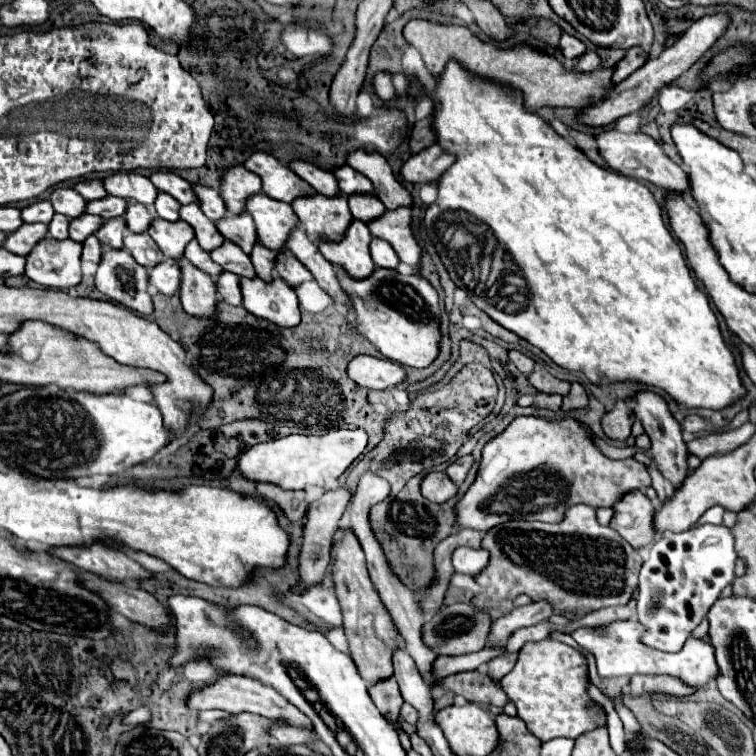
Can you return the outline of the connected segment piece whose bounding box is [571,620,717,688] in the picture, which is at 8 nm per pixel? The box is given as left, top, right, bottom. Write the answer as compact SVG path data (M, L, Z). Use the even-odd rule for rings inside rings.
M617 620L605 626L605 630L597 628L581 628L573 632L573 640L589 654L595 656L597 672L601 676L633 676L633 674L671 674L687 682L695 688L705 688L711 678L717 676L717 664L713 656L713 646L709 642L689 638L679 652L661 652L651 646L641 644L641 624L637 620Z

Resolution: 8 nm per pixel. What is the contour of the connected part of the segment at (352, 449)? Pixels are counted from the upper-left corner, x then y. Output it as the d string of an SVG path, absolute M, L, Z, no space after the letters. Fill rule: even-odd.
M333 430L323 436L293 434L277 438L265 444L255 444L241 454L237 470L255 482L273 482L289 490L305 490L307 486L323 486L327 478L339 478L351 462L363 454L367 446L367 432L355 430Z

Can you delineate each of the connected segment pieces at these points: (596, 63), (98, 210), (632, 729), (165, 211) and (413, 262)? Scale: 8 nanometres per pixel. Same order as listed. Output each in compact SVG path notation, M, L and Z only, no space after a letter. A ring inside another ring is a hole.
M587 52L585 56L579 56L573 60L573 70L575 72L595 72L601 68L601 58L595 52Z
M105 196L105 200L93 200L89 202L89 208L87 208L89 214L97 214L103 220L123 216L125 210L127 210L127 202L117 196Z
M621 696L616 704L615 709L623 723L624 729L627 732L638 734L642 733L642 728L640 724L636 721L635 716L633 713L630 712L630 710L624 705L623 703L623 696Z
M161 192L155 200L155 210L159 218L165 218L169 222L177 222L179 220L179 208L181 204L177 200L173 200L173 196L165 196L165 192Z
M397 208L387 210L381 220L373 220L369 230L375 238L381 238L393 246L399 260L409 264L415 274L421 270L421 246L417 244L411 230L411 210Z

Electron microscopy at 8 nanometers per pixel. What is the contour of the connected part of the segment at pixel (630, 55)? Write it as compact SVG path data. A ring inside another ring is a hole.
M631 48L631 50L627 50L627 54L615 64L611 82L613 82L613 84L623 82L623 80L625 80L627 76L631 76L637 68L641 68L647 60L649 60L649 56L641 54L641 48Z

